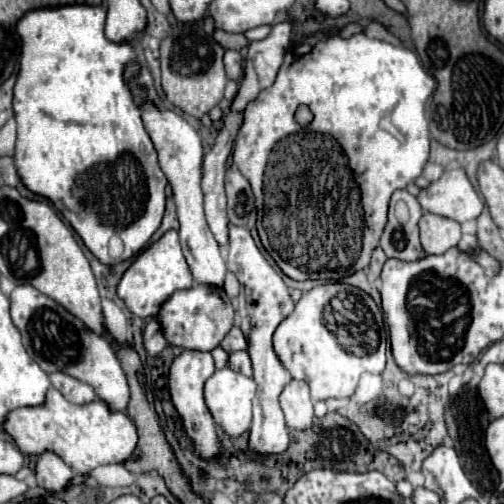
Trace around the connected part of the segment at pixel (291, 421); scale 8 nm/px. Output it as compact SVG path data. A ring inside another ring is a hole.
M291 381L281 397L281 409L285 413L287 427L291 429L309 429L313 423L313 401L305 381Z

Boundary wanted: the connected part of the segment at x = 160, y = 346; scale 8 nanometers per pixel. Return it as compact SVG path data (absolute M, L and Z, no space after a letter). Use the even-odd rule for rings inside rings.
M151 319L145 325L143 345L145 345L145 349L147 349L149 355L159 355L167 347L167 339L163 335L163 327L161 327L161 323L157 319Z

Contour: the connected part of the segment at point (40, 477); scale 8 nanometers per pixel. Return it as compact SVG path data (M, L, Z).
M45 451L37 455L35 463L35 475L37 475L37 485L49 491L59 491L65 489L73 477L73 471L69 465L63 463L61 457L57 457L51 451Z

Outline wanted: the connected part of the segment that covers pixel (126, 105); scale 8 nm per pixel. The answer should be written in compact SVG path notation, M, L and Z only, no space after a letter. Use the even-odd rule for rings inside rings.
M57 5L57 7L41 7L27 11L19 23L17 23L17 33L21 37L21 67L15 83L15 99L13 99L13 111L17 119L17 147L15 147L15 165L17 173L27 185L29 191L43 195L53 201L53 205L63 213L63 217L71 223L71 227L77 231L77 235L83 239L85 247L101 261L107 265L121 263L125 259L135 257L151 239L151 235L159 229L163 213L165 213L165 187L167 187L167 177L163 175L159 161L157 161L157 151L153 147L153 141L149 133L145 131L143 119L141 119L141 103L135 101L133 89L125 81L125 69L129 65L139 63L139 53L137 45L131 41L111 41L105 37L105 17L107 9L103 5ZM119 237L123 241L123 253L119 259L109 257L109 239Z

